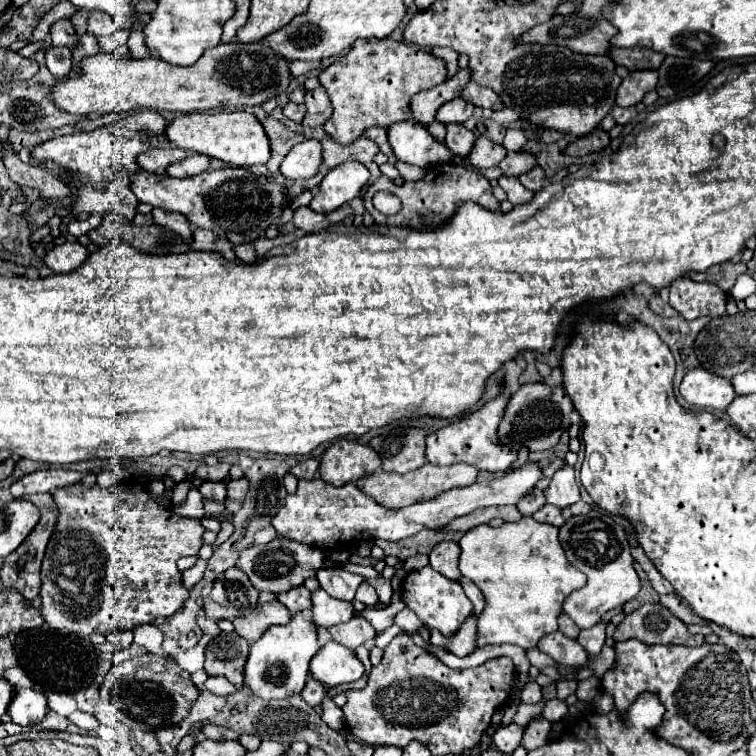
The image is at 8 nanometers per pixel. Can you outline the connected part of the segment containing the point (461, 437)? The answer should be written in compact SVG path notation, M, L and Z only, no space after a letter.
M500 393L486 405L482 405L478 411L466 415L464 419L456 421L454 425L442 427L426 437L426 461L432 465L454 465L454 463L468 463L476 467L478 471L490 471L490 473L502 473L510 467L510 463L516 461L516 453L506 449L504 445L498 445L494 441L494 433L498 427L498 421L502 421L502 409L506 407L506 393Z

